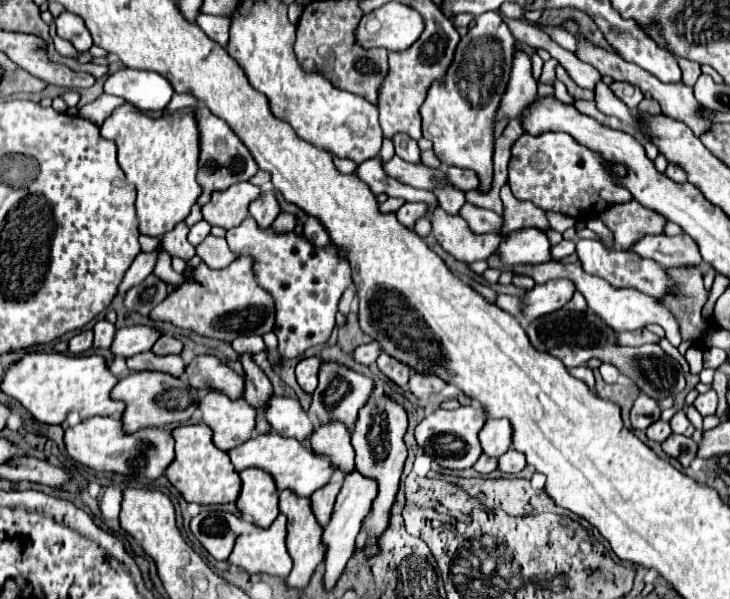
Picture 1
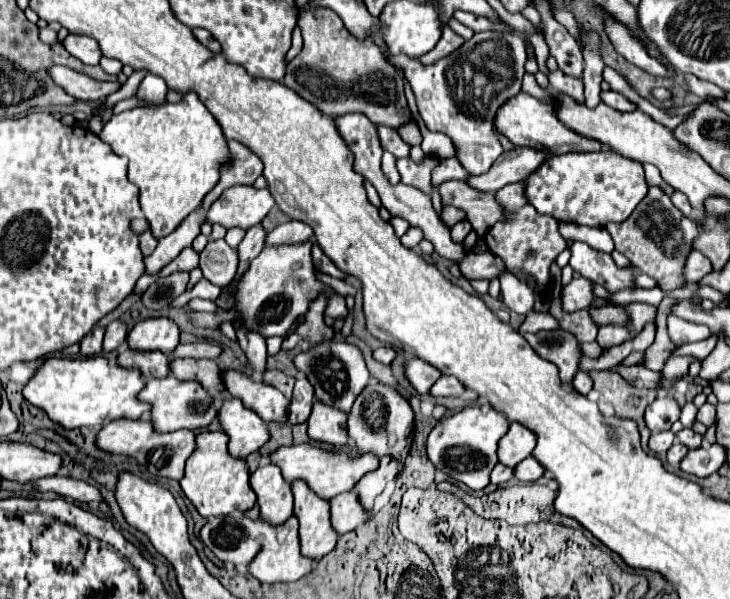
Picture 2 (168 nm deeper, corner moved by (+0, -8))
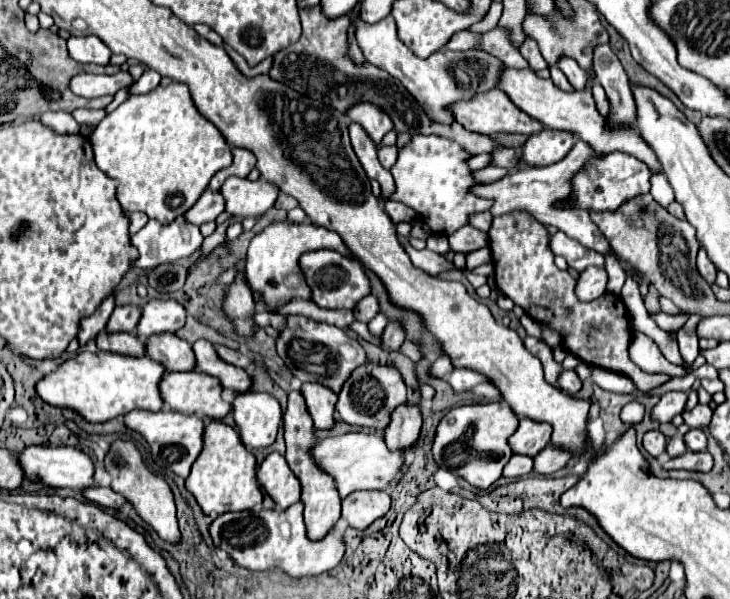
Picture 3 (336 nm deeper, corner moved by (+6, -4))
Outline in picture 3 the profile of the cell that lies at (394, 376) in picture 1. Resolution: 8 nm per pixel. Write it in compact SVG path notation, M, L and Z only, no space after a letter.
M441 356L441 358L437 358L437 360L431 364L429 376L431 376L431 378L445 378L451 370L453 370L453 364L449 362L449 358L447 358L447 356Z

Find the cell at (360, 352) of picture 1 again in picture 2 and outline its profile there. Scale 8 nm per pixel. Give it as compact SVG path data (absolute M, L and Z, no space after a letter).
M383 346L383 348L377 348L375 352L373 352L373 356L375 356L375 360L379 360L381 364L391 364L393 360L395 360L395 356L397 356L397 352L391 348L391 346Z

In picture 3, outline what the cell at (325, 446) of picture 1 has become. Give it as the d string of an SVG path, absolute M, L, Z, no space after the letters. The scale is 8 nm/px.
M303 384L301 394L305 396L307 410L313 418L313 424L317 430L331 430L335 424L335 404L337 394L333 394L329 388L321 384Z

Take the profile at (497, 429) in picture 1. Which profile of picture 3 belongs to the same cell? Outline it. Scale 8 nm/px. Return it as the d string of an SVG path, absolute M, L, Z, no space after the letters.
M521 418L517 430L509 438L509 446L513 454L535 456L539 450L543 450L549 444L549 438L551 438L549 424L539 424L529 418Z

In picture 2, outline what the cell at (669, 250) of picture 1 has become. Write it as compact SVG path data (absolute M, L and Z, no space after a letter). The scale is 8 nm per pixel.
M693 250L689 254L689 260L687 260L687 266L685 266L685 278L689 282L699 282L703 276L707 276L711 272L711 262L707 256L703 256L699 250Z

